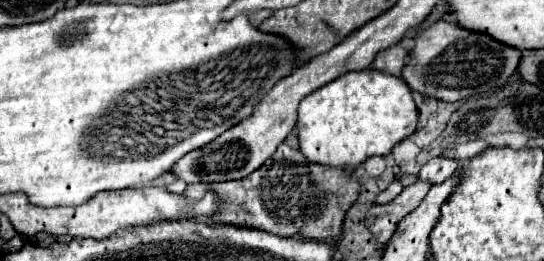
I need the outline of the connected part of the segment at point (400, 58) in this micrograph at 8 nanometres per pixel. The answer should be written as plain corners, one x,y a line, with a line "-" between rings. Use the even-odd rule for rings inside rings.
394,44
376,56
376,60
372,62
372,68
392,76
400,76
408,60
410,60
410,52
402,44

